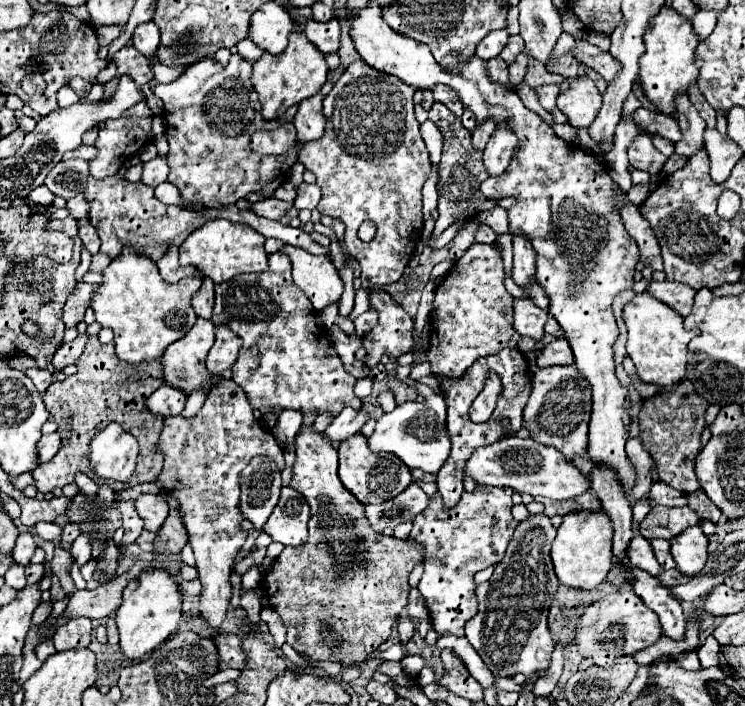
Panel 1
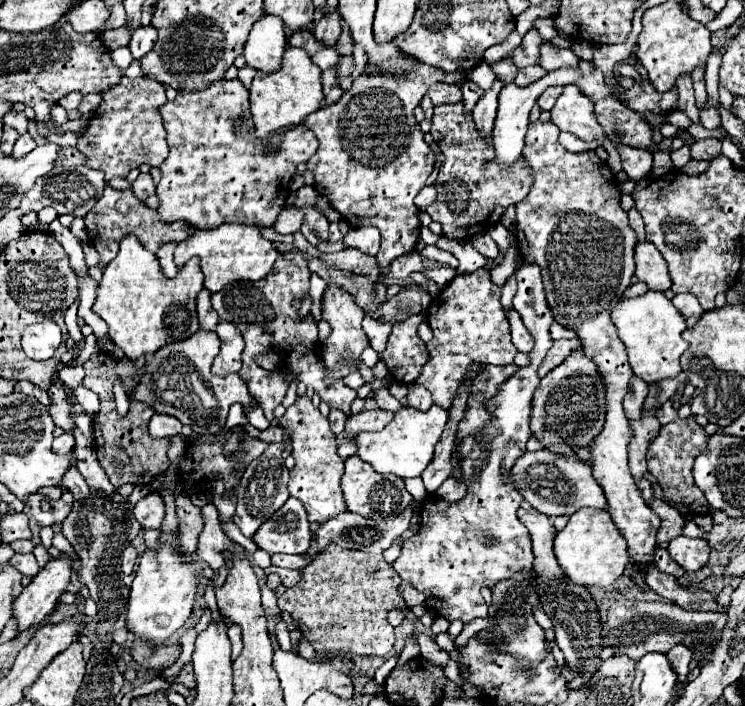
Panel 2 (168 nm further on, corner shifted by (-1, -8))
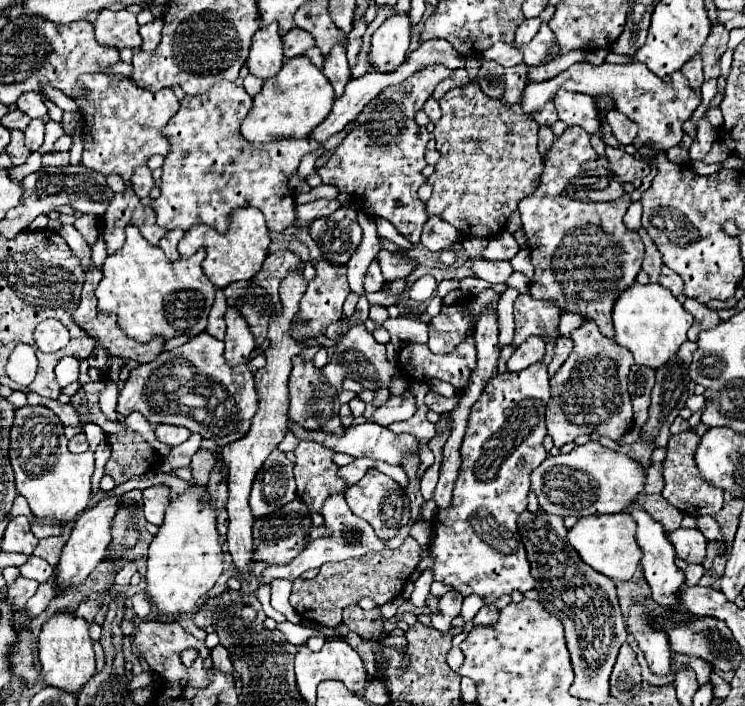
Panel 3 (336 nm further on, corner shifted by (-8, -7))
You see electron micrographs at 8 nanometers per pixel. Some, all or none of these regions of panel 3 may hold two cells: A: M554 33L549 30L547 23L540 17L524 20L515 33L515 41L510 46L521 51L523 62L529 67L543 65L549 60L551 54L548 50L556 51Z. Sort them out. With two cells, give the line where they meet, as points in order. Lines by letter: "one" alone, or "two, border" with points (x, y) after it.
A: two, border (542, 22), (534, 37), (529, 41), (523, 44), (514, 41)

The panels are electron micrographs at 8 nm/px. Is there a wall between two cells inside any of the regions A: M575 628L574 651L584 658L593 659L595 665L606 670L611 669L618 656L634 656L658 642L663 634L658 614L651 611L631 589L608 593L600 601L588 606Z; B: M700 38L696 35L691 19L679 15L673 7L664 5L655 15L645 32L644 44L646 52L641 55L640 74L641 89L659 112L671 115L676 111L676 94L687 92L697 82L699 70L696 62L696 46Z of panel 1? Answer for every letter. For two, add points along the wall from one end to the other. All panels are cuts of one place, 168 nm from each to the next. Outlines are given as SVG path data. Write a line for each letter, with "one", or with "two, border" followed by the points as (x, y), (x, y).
A: one
B: one

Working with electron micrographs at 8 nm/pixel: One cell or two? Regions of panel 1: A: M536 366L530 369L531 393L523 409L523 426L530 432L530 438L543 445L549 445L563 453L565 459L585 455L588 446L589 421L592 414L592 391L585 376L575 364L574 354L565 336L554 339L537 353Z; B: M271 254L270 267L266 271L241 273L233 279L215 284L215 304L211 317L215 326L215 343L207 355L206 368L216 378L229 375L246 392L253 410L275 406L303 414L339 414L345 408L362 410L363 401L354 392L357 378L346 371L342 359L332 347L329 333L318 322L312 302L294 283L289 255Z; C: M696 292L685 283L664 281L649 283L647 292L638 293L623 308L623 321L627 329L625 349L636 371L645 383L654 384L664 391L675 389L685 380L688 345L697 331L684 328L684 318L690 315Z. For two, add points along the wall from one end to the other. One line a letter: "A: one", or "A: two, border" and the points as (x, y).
A: two, border (574, 364), (555, 365), (536, 366)
B: two, border (215, 326), (217, 324), (227, 325), (242, 341), (237, 357), (231, 365), (229, 375)
C: two, border (647, 291), (650, 295), (671, 306), (683, 318)

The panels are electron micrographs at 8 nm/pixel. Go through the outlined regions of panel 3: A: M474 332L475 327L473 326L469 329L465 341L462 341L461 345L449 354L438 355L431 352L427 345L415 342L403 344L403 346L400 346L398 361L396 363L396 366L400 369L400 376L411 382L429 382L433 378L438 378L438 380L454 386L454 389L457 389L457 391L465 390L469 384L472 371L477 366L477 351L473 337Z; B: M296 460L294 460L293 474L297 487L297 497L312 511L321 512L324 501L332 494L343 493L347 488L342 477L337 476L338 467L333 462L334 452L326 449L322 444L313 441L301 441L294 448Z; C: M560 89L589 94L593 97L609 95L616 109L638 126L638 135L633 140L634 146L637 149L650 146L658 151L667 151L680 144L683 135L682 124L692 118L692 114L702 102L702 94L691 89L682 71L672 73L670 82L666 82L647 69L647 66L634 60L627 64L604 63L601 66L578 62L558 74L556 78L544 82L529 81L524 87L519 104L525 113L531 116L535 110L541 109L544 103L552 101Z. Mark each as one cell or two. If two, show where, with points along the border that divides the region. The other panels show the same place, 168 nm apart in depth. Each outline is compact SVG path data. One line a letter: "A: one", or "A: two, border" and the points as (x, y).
A: one
B: one
C: one

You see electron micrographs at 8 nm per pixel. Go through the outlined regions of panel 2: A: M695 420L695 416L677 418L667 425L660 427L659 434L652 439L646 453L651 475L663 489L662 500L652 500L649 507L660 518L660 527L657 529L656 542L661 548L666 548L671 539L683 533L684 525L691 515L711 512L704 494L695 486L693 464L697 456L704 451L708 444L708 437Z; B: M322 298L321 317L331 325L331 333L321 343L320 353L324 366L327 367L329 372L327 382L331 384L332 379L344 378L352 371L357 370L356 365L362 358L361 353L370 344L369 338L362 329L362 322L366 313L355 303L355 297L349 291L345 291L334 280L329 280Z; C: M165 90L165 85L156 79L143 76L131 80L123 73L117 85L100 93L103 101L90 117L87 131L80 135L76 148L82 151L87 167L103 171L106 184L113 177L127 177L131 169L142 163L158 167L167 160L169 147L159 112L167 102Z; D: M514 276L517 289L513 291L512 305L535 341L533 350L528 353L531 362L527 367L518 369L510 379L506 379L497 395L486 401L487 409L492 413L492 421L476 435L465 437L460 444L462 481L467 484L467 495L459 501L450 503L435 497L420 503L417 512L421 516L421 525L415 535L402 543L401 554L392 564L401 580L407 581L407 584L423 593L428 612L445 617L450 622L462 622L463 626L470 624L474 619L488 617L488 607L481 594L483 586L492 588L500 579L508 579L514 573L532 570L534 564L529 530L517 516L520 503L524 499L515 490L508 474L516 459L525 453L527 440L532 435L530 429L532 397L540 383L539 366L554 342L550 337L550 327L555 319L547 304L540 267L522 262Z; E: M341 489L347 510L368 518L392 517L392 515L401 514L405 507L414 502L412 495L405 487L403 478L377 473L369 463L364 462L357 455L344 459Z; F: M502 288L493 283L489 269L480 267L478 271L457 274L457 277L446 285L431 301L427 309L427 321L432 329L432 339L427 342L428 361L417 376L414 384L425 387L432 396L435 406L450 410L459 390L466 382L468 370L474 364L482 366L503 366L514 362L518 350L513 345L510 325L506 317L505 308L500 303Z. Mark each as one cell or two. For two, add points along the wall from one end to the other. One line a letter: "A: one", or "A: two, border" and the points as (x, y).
A: two, border (662, 500), (674, 506), (687, 517)
B: one
C: one
D: one
E: one
F: one

